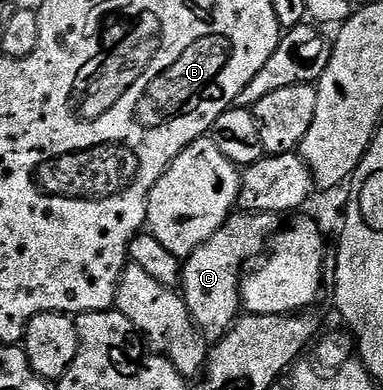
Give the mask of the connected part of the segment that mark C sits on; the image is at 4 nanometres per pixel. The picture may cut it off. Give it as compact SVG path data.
M240 210L230 215L209 241L193 249L193 253L182 260L181 294L204 339L222 339L240 318L241 288L245 278L243 266L250 259L258 260L268 250L269 241L274 240L280 227L280 216Z

